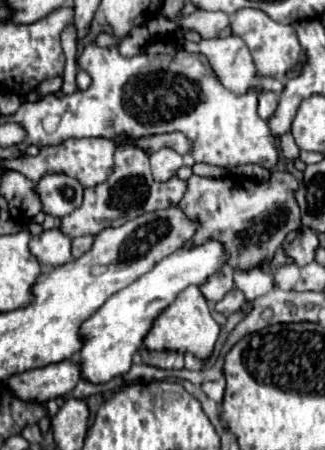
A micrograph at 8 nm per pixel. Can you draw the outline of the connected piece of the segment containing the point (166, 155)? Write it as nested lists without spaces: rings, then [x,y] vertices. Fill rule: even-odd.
[[[161,148],[159,152],[151,154],[151,170],[157,182],[167,182],[171,176],[175,176],[181,164],[183,164],[183,158],[171,148]]]

